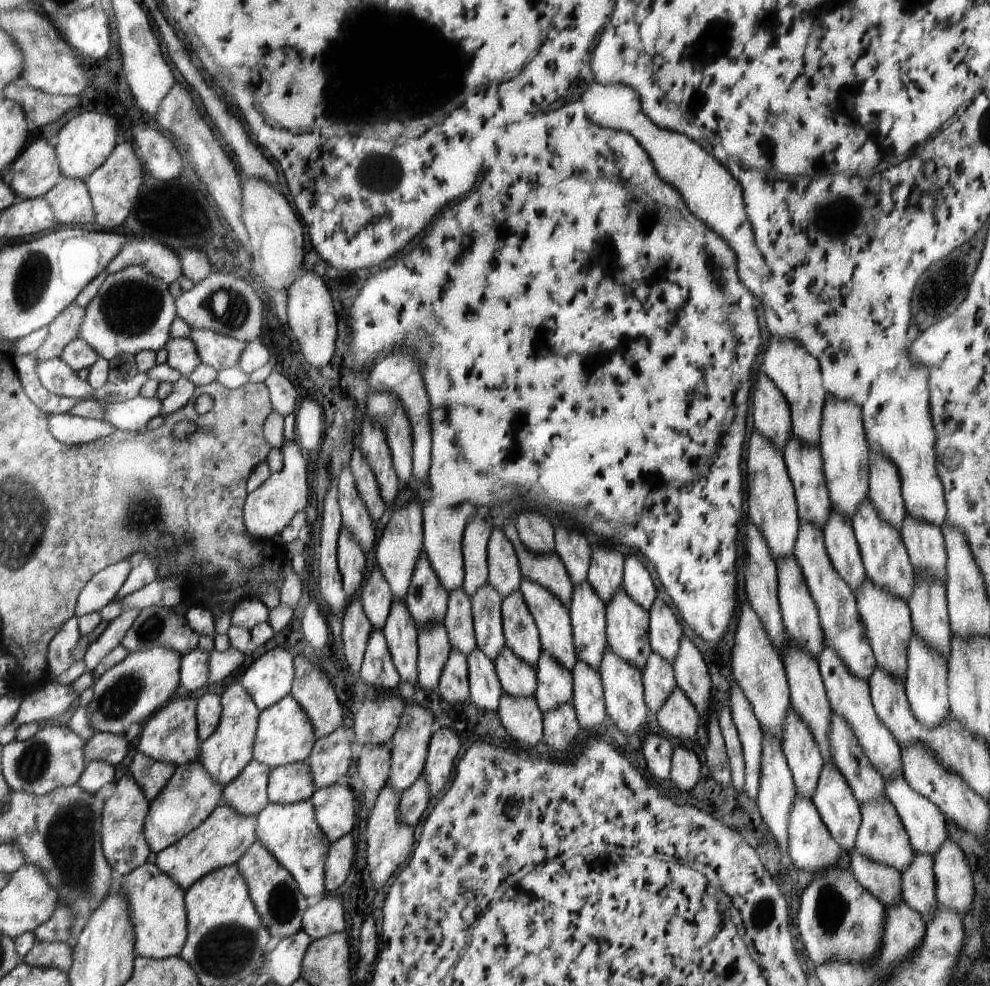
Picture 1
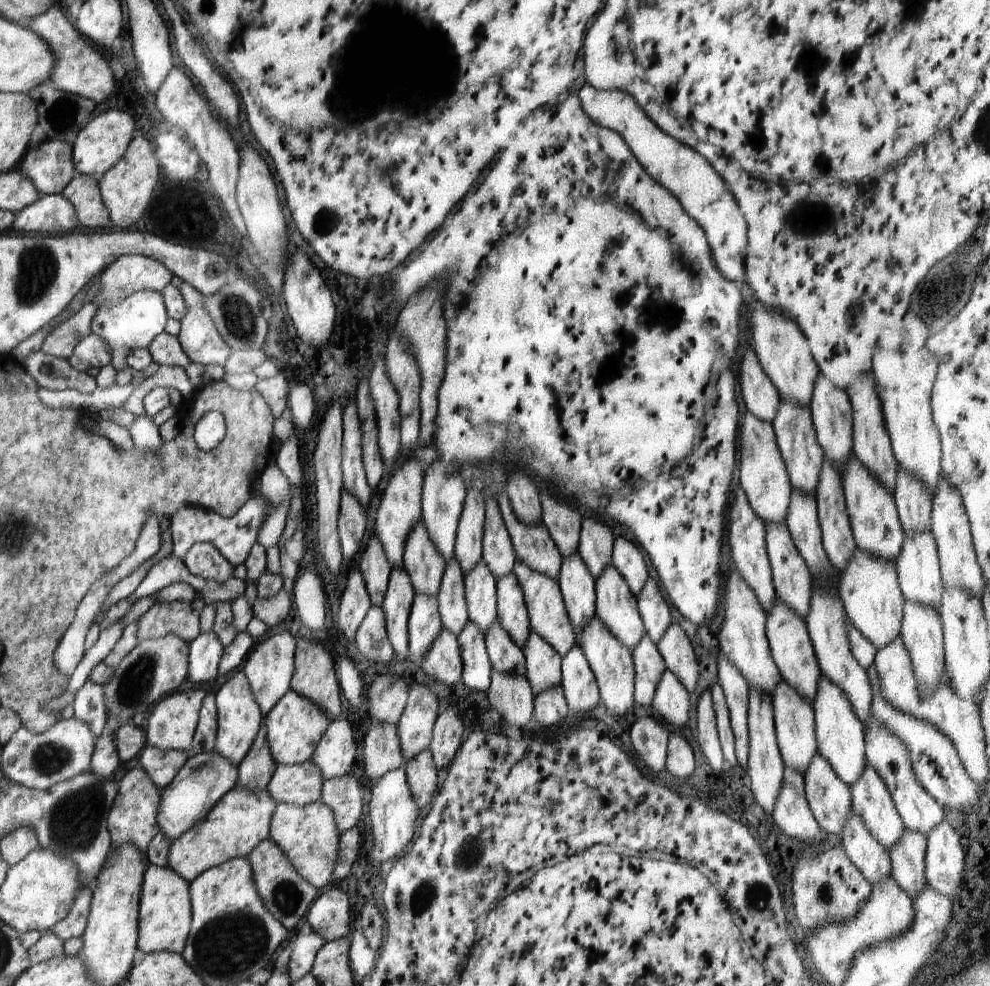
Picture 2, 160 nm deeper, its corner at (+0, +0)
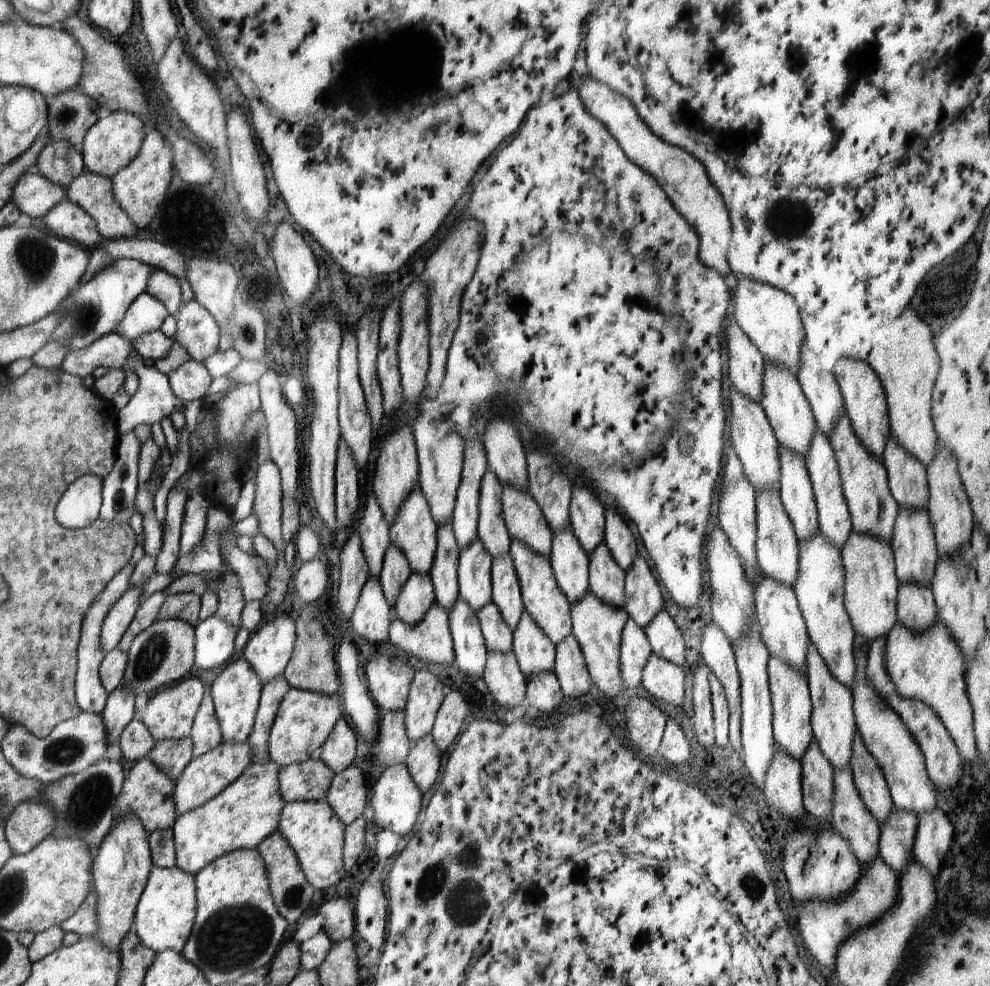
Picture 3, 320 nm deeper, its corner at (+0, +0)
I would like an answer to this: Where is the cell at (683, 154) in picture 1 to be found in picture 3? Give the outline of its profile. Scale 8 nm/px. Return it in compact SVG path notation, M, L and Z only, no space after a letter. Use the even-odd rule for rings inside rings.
M586 80L580 88L580 98L584 100L586 110L610 130L610 134L616 138L624 154L636 166L640 166L642 170L650 172L652 177L656 178L662 190L666 192L666 196L672 200L674 208L690 222L690 226L694 226L694 232L698 234L698 242L700 242L700 250L698 250L700 260L704 264L708 262L710 268L716 269L724 277L730 274L731 268L726 258L726 250L732 236L730 218L728 218L728 210L724 206L722 196L708 180L706 168L692 154L656 136L651 128L640 120L634 106L622 94L612 92L606 84L596 82L596 80Z

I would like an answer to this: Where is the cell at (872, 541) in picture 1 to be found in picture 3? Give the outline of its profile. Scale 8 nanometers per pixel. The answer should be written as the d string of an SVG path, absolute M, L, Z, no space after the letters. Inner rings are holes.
M846 413L838 419L833 433L829 434L829 441L839 466L844 498L848 505L853 531L870 533L890 542L899 513L899 504L890 492L885 466L877 456L863 446L854 434L851 420Z

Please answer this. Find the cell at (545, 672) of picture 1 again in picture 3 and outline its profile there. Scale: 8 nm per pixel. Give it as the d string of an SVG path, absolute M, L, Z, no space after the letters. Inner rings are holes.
M526 610L513 630L511 650L525 676L538 674L540 671L552 671L554 668L555 644Z

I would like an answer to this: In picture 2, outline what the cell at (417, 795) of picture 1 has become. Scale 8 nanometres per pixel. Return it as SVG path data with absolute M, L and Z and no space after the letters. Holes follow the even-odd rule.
M429 747L405 761L403 770L407 776L411 795L420 810L426 804L430 804L432 794L436 792L438 768Z

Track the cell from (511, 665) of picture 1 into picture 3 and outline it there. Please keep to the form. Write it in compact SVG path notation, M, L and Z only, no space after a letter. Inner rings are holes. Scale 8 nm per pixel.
M494 602L482 605L476 613L487 650L495 653L509 653L513 643L513 630L503 621Z

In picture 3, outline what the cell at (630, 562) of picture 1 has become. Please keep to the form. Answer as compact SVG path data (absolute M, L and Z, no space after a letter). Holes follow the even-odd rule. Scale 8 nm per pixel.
M604 506L605 529L603 542L622 570L630 570L632 562L638 556L638 546L628 525L618 511Z

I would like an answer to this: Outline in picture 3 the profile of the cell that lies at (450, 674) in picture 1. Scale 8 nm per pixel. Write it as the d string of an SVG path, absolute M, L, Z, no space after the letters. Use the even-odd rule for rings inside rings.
M438 603L430 606L425 617L422 617L417 625L408 625L395 616L389 626L389 641L397 646L401 653L416 658L419 666L426 666L428 662L436 662L436 664L450 667L455 659L448 612Z

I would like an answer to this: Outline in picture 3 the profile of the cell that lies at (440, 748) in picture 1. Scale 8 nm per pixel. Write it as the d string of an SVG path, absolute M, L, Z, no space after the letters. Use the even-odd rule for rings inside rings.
M452 690L444 696L430 732L441 753L448 750L452 742L458 738L466 714L468 714L468 702L458 690Z

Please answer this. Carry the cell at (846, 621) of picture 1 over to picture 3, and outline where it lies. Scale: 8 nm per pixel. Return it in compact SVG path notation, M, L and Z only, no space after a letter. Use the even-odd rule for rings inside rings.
M779 444L779 497L792 521L797 540L804 542L819 530L813 486L806 470L805 457Z

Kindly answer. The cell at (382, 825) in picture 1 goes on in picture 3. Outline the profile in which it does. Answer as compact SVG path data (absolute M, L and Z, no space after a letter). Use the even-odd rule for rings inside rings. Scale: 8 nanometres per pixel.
M406 764L385 766L385 770L378 781L372 785L373 795L370 804L372 804L374 820L378 827L380 830L389 828L394 833L398 833L402 837L405 836L418 820L418 812L420 812L420 806L422 806L422 792L412 780Z

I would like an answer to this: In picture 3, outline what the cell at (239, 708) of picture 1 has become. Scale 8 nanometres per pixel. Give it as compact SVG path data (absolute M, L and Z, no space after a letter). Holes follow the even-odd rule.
M240 654L218 674L210 689L224 742L241 743L248 740L250 732L253 732L254 718L257 718L258 702L261 702L260 692L263 692L261 677Z

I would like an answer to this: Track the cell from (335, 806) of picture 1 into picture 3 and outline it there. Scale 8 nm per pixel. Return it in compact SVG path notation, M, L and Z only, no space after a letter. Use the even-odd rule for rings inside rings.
M352 764L339 772L329 786L327 801L346 826L352 825L366 808L368 797L365 779L360 768L354 768Z

